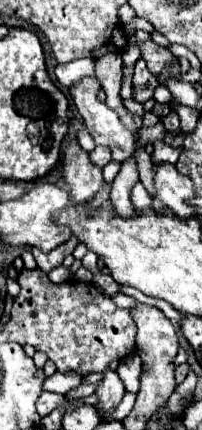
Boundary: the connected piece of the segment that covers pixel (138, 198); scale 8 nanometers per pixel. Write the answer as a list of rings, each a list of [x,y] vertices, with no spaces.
[[[140,181],[132,187],[130,197],[132,197],[132,205],[136,211],[150,211],[152,209],[152,197],[148,195],[148,191],[144,191],[144,185]]]

